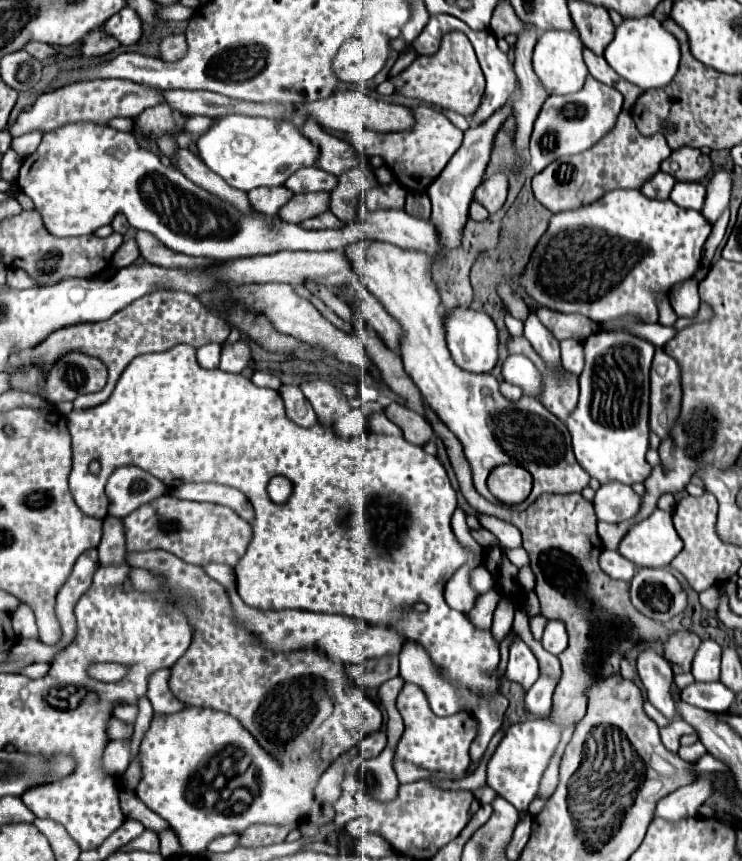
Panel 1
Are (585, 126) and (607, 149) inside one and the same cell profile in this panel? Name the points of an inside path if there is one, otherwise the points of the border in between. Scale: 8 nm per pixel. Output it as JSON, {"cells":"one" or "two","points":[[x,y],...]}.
{"cells":"two","points":[[561,158],[567,155],[579,154],[592,148],[594,144],[597,144],[603,137],[606,137],[610,130],[614,129],[618,115],[624,109]]}

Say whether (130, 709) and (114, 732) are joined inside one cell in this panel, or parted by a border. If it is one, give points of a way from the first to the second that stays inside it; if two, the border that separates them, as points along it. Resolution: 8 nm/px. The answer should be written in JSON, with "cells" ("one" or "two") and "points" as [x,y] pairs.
{"cells":"two","points":[[112,715],[116,716],[116,718],[119,718],[120,720],[123,720],[124,722],[129,723],[129,725],[132,726]]}

